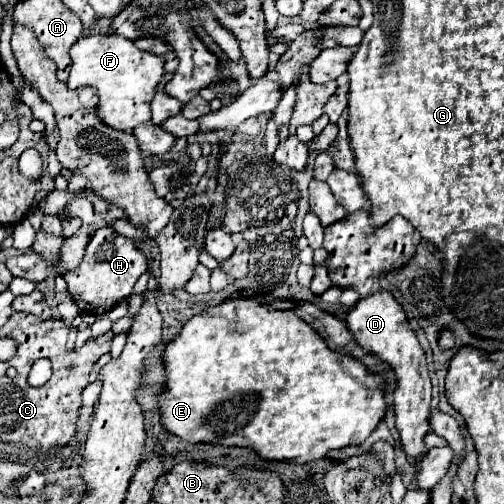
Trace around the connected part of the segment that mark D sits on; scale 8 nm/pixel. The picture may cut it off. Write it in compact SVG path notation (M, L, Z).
M379 291L371 297L361 299L349 313L347 313L347 327L353 333L355 341L371 355L379 357L383 363L387 363L395 371L397 387L393 391L393 407L395 407L395 425L399 431L399 439L403 445L403 451L407 453L407 459L411 463L417 463L423 455L427 455L425 447L425 435L429 433L429 405L431 405L431 379L427 373L427 361L425 353L419 347L419 341L409 327L409 321L399 307L399 303L393 299L391 293Z

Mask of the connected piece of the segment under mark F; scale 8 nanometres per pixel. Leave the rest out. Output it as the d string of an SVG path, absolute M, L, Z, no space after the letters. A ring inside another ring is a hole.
M93 33L81 37L69 51L71 55L71 75L69 89L95 87L99 91L99 117L113 129L133 131L137 125L151 119L151 99L157 93L159 83L163 83L163 57L147 53L135 47L133 41L119 35Z

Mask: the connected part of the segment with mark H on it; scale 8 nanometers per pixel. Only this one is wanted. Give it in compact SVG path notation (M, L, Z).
M101 227L95 231L87 245L87 253L79 269L65 275L69 285L69 293L73 295L75 303L83 313L95 313L101 309L101 315L113 309L117 303L127 299L133 291L137 279L149 269L149 259L143 249L137 245L135 239L127 239L113 231L113 227Z

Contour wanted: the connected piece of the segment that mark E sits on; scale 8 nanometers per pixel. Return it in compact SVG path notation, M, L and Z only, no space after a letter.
M227 299L217 307L209 307L203 313L191 317L179 335L165 347L163 351L163 363L165 363L165 387L163 395L157 397L159 409L161 409L161 425L169 433L189 441L189 443L213 443L213 445L225 445L225 447L249 447L257 451L267 461L293 461L301 459L301 463L309 463L315 459L323 459L333 449L343 449L347 445L361 445L379 425L379 421L385 415L385 385L379 379L379 375L369 375L365 371L365 365L349 355L341 355L331 351L321 335L307 325L303 319L299 319L293 311L275 311L267 305L259 305L255 299Z

